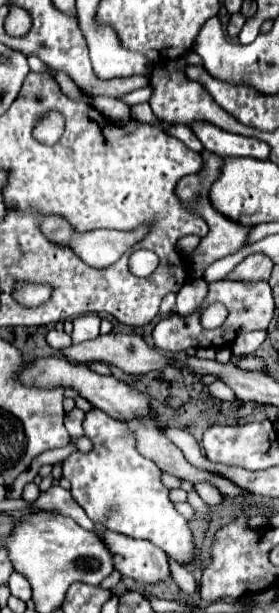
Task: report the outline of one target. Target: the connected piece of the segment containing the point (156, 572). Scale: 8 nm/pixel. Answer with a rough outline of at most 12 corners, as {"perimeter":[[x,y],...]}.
{"perimeter":[[107,529],[97,535],[121,575],[161,583],[171,575],[165,551]]}

